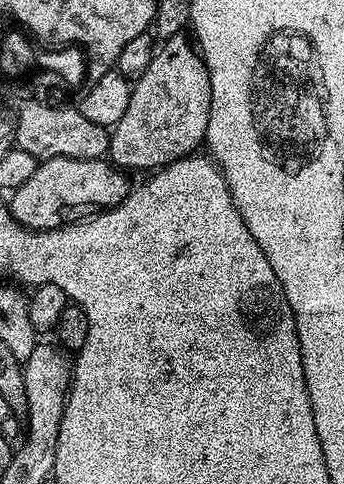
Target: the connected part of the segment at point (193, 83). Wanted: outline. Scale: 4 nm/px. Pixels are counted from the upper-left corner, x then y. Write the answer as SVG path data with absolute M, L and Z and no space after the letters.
M183 32L162 39L149 68L145 68L140 78L134 79L125 116L121 116L110 131L111 165L124 172L154 172L178 158L194 155L198 151L195 149L204 145L210 107L209 72L192 39Z

